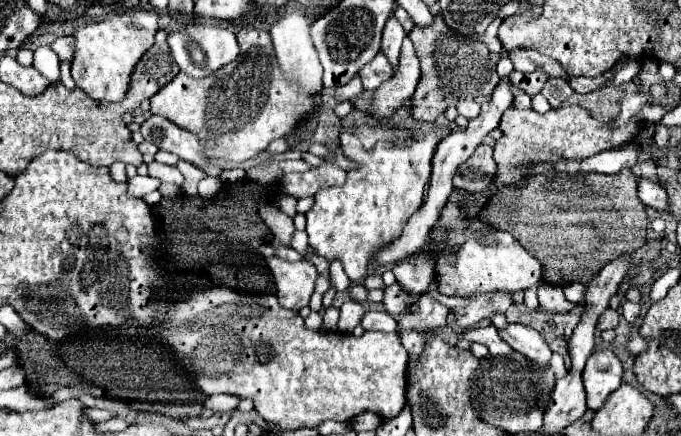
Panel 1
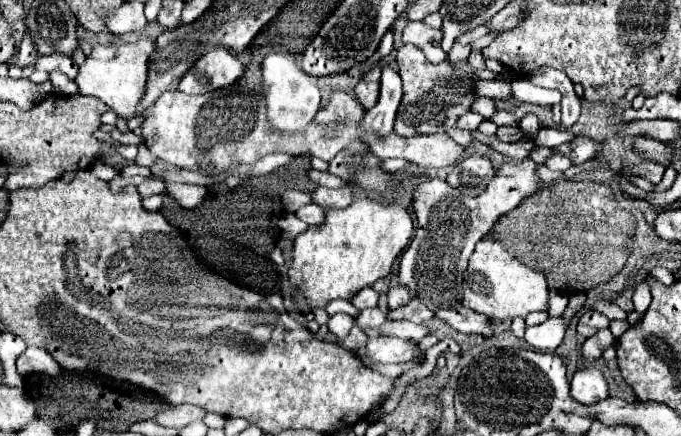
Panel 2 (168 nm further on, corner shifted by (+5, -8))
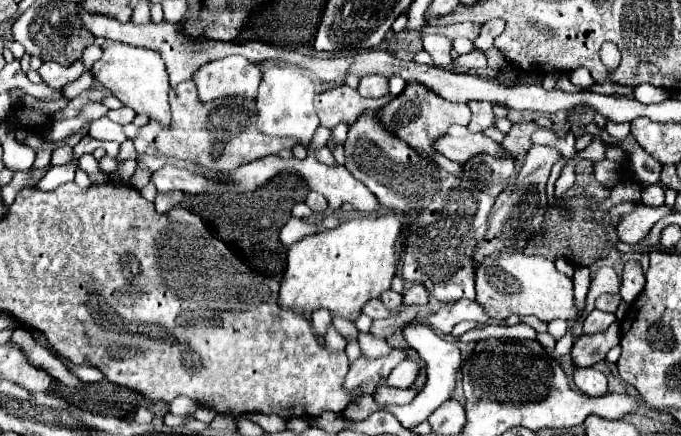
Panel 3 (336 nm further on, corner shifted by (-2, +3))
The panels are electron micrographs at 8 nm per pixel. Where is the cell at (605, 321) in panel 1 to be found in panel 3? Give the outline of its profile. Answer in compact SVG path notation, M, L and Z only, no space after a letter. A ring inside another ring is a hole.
M613 322L605 332L597 332L597 334L583 334L575 340L571 356L575 366L593 366L601 360L605 360L607 352L619 344L621 336L621 328L619 322Z

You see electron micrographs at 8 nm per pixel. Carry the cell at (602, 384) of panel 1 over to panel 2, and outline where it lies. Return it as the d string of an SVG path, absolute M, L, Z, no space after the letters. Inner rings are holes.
M586 367L576 371L574 379L570 381L570 395L582 403L592 405L608 397L608 383L604 381L604 375L596 367Z

